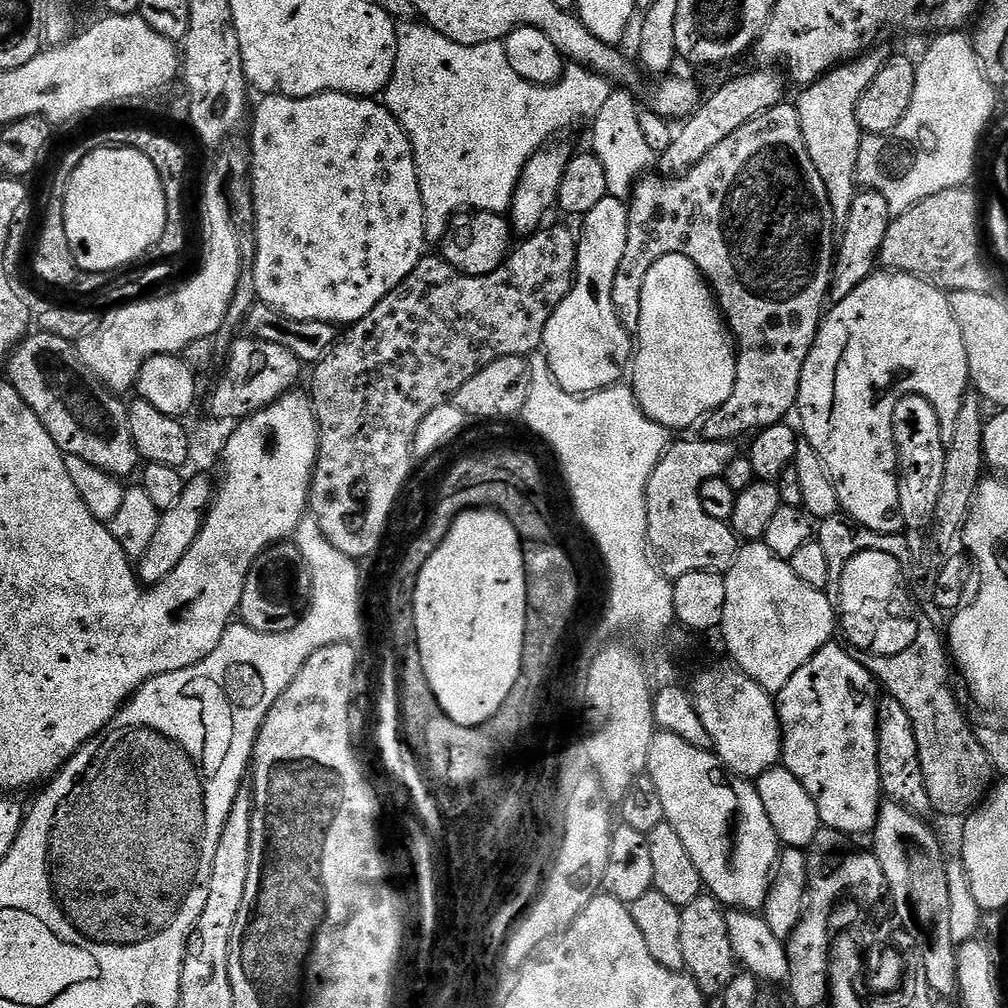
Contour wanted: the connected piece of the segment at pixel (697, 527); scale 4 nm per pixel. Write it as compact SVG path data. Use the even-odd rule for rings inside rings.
M703 438L680 440L671 445L658 462L648 483L648 542L658 567L675 582L694 570L727 573L738 551L738 537L731 523L710 518L702 507L700 487L715 476L724 476L728 463L738 455L732 442L710 442Z

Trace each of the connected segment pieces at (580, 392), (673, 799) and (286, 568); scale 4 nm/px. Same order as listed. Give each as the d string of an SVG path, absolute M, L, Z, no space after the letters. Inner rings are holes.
M610 195L597 202L594 210L590 210L579 221L578 239L576 241L576 274L570 294L558 302L554 314L550 314L550 322L546 322L542 355L548 359L550 370L562 386L575 396L587 396L590 392L601 392L604 388L614 388L625 379L634 359L634 336L618 322L618 314L614 310L614 274L618 274L618 265L622 263L622 253L626 251L626 234L630 231L628 206L623 200Z
M657 731L650 746L647 775L652 777L654 786L658 786L666 823L674 826L674 831L682 838L690 859L694 866L698 866L698 874L702 874L705 889L725 909L759 913L772 885L782 843L766 816L765 807L756 793L755 783L743 776L732 775L715 751L698 750L698 746L682 742L678 734L661 731Z
M295 542L272 544L250 566L246 586L242 590L238 616L254 630L278 634L298 626L298 622L308 611L308 602L311 599L312 572L306 558L302 558L302 550L298 550Z

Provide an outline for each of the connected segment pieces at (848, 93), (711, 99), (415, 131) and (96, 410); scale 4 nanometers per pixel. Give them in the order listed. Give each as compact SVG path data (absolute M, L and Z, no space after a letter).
M873 47L871 50L831 68L813 84L807 85L800 97L794 100L800 119L802 138L806 138L806 154L814 161L822 186L826 186L826 198L830 198L833 221L842 222L854 206L858 191L856 171L858 170L858 150L862 139L862 129L858 122L858 102L870 86L870 82L888 61L889 49Z
M756 66L753 72L744 72L726 81L721 88L714 89L709 96L707 93L700 107L675 129L670 150L659 153L659 171L664 174L683 174L691 170L695 164L702 162L702 158L706 158L706 154L710 154L710 150L714 150L714 146L718 146L718 142L730 138L734 130L758 118L758 114L766 114L766 110L785 103L784 84L786 76L783 71L772 66Z
M404 22L396 30L396 61L394 62L394 74L390 78L388 87L382 93L382 103L390 114L404 127L404 133L410 138L412 149L414 150L414 162L418 170L418 186L422 194L422 206L424 207L424 239L429 245L439 245L443 241L444 235L448 232L448 225L452 223L453 216L463 213L465 210L475 210L478 212L499 212L507 213L512 207L514 192L520 181L524 167L530 158L539 148L545 147L549 142L555 141L559 132L564 132L567 128L572 128L575 124L580 124L583 120L592 122L599 111L602 110L607 100L614 93L613 85L605 76L600 76L597 72L584 67L583 64L569 63L561 74L560 79L554 84L535 84L526 82L518 78L514 71L514 66L510 66L510 58L506 58L506 50L503 43L486 42L478 46L466 46L438 34L438 30L428 27L423 22Z
M33 331L24 337L6 365L6 379L18 390L22 402L38 414L38 422L46 426L46 434L54 438L65 456L77 456L90 466L125 478L141 467L142 461L130 434L128 404L106 387L80 361L73 341L58 338L58 334Z

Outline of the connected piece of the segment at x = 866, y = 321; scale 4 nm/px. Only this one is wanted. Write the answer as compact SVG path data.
M877 270L872 273L870 278L866 278L866 282L862 282L862 286L858 286L858 290L851 292L847 298L835 301L820 321L820 329L816 332L816 341L806 358L806 366L802 370L798 416L800 412L801 425L799 424L799 427L802 429L803 439L810 446L814 446L814 450L820 455L826 466L828 477L831 478L834 490L838 494L840 512L870 530L878 530L882 534L903 533L905 525L902 512L899 509L899 478L897 476L899 456L896 453L894 426L892 425L895 406L904 396L921 396L928 399L937 412L943 431L951 434L954 424L958 422L958 412L962 410L962 402L969 392L970 377L966 362L966 342L962 342L962 330L958 330L958 322L954 318L954 310L950 310L947 295L936 285L920 276L912 276L909 272Z

